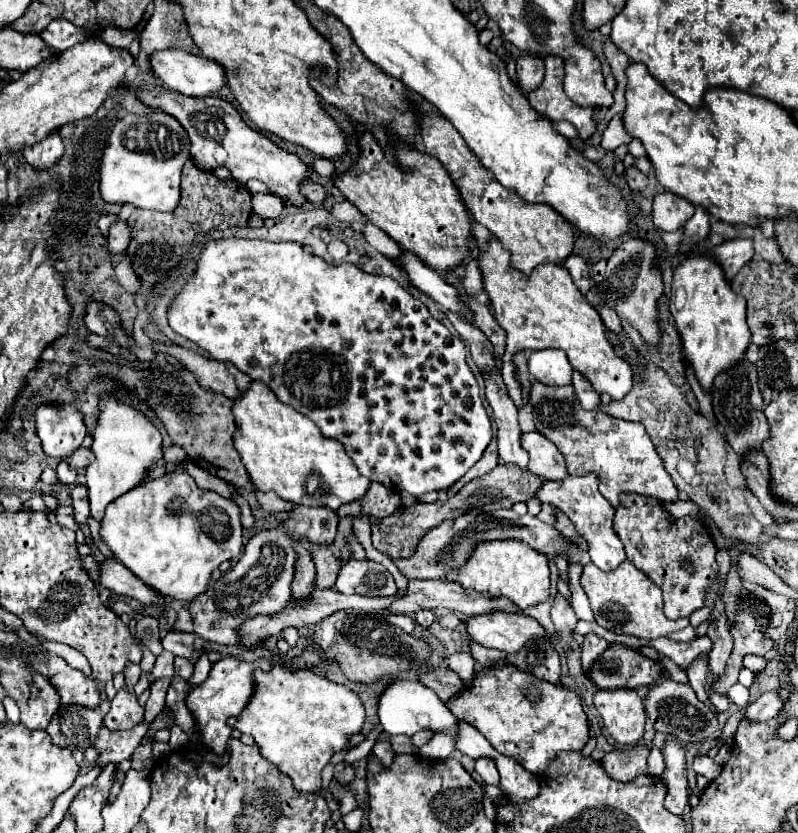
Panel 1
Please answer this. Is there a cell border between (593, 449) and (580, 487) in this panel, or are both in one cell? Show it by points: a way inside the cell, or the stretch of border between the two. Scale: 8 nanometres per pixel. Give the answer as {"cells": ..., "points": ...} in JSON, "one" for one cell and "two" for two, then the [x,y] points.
{"cells":"two","points":[[568,475],[580,477],[589,473],[596,473],[599,478],[600,494],[615,509]]}

